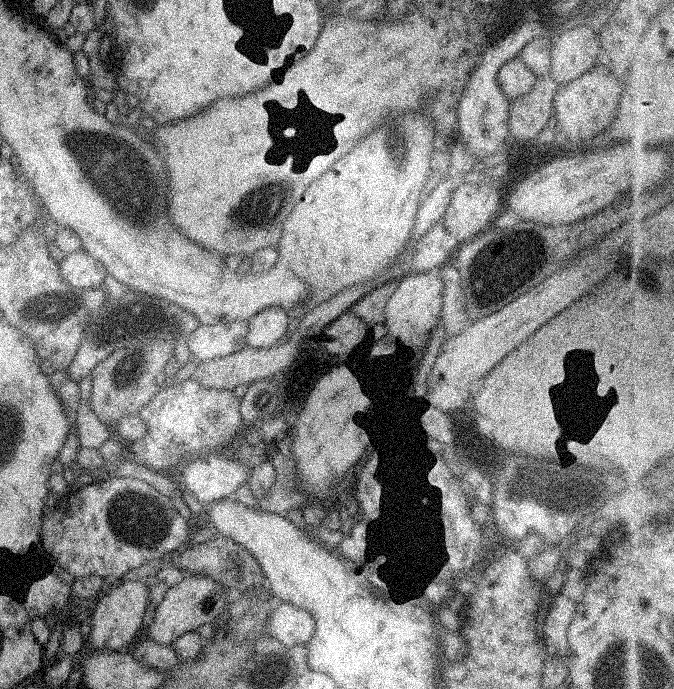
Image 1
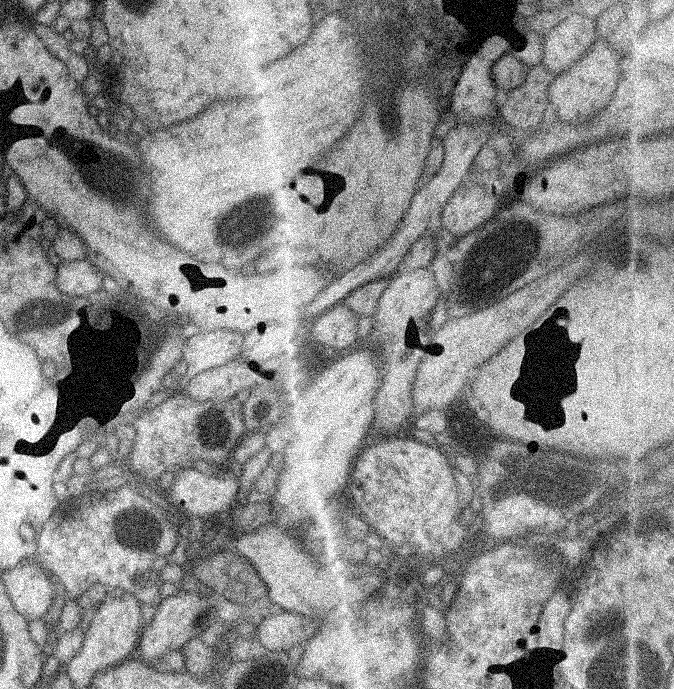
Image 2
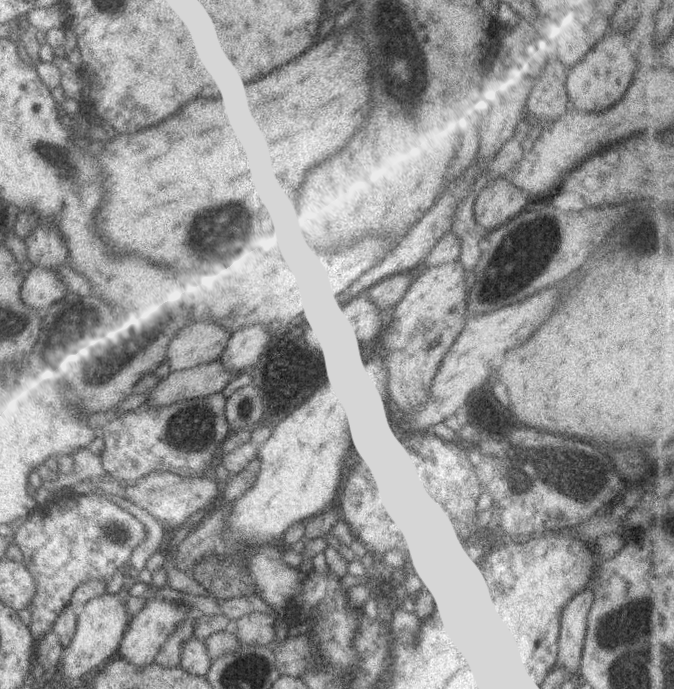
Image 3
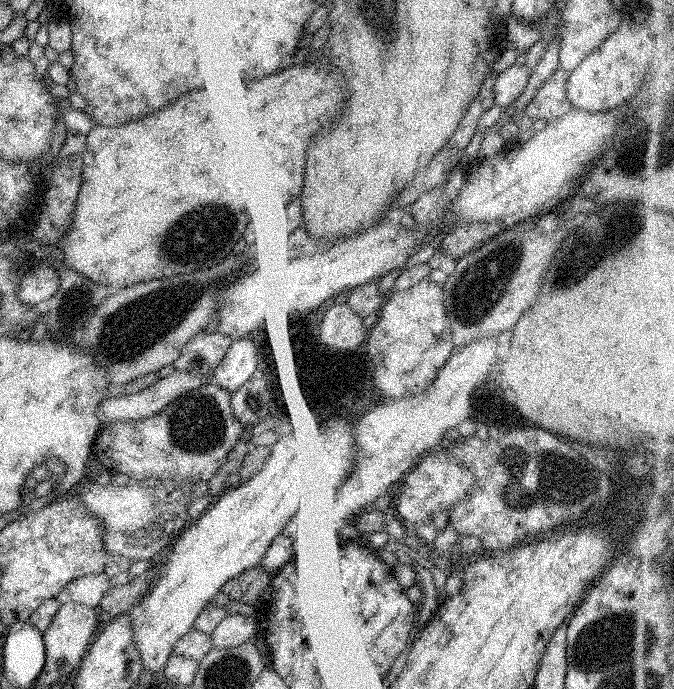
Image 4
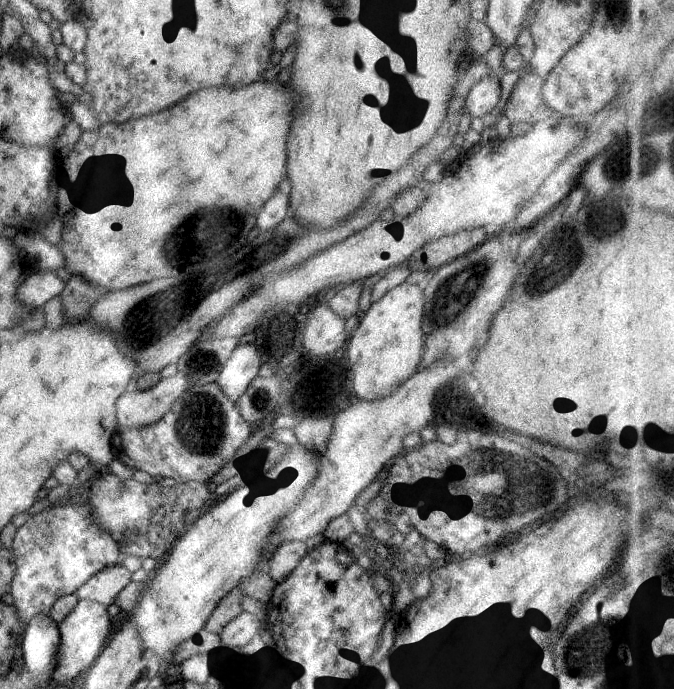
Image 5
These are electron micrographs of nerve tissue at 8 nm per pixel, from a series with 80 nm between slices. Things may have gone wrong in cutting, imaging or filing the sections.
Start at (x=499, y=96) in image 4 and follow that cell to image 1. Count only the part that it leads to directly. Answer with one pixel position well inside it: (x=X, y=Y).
(x=515, y=79)

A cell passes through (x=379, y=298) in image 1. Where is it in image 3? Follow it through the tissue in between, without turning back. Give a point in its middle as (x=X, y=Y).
(x=388, y=292)

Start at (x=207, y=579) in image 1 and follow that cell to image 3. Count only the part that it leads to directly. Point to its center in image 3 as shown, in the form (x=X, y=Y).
(x=146, y=635)

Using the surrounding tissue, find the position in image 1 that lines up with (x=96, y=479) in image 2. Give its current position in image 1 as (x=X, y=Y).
(x=94, y=472)

